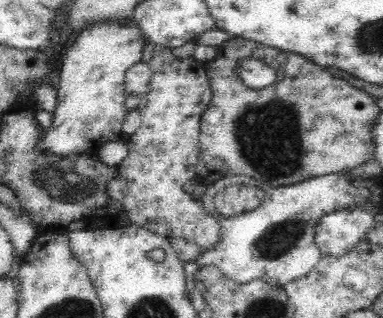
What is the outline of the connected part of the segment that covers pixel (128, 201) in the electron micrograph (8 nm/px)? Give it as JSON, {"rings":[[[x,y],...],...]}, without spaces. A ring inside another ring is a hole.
{"rings":[[[146,43],[142,50],[142,62],[146,62],[150,66],[150,69],[152,69],[152,77],[148,93],[137,105],[137,109],[141,113],[141,126],[136,130],[136,133],[133,133],[129,137],[125,137],[125,144],[127,145],[129,152],[127,153],[126,159],[121,161],[120,165],[116,166],[117,177],[108,179],[108,183],[106,183],[106,192],[109,195],[110,201],[116,201],[116,203],[119,203],[120,207],[122,207],[122,210],[119,213],[124,213],[128,218],[128,222],[134,224],[134,226],[144,228],[144,230],[149,230],[151,233],[157,234],[158,237],[164,238],[168,241],[170,239],[180,238],[196,243],[204,250],[212,249],[219,240],[219,234],[222,233],[222,226],[220,226],[220,223],[218,223],[218,221],[213,217],[211,211],[204,209],[204,205],[202,205],[201,200],[190,198],[190,195],[184,192],[184,184],[186,181],[197,175],[196,165],[199,154],[201,153],[201,129],[199,128],[199,125],[201,124],[200,121],[202,113],[205,111],[206,105],[210,103],[210,99],[212,97],[209,77],[206,76],[204,65],[202,65],[202,63],[198,63],[198,60],[194,57],[177,58],[174,56],[170,48],[164,46]]]}

